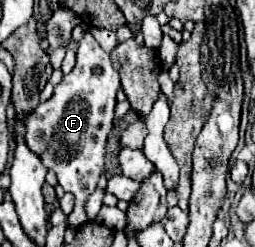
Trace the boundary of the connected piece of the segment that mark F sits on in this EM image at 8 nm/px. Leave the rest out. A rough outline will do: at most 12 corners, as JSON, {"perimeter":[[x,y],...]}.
{"perimeter":[[85,32],[25,142],[75,196],[103,172],[119,74]]}

